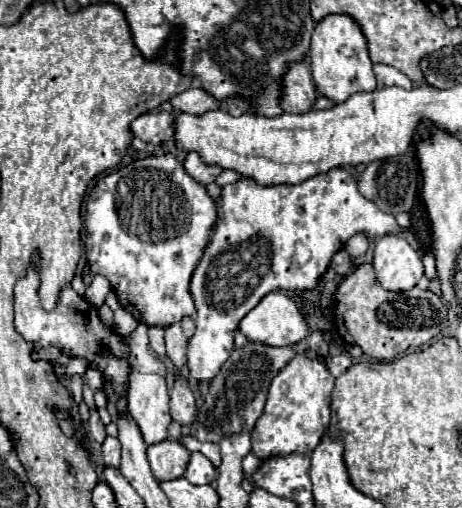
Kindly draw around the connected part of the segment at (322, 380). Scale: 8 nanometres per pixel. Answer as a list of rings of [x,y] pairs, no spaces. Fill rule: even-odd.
[[[295,355],[287,365],[271,379],[267,403],[263,415],[259,417],[255,433],[255,455],[259,459],[269,459],[273,455],[303,453],[311,455],[319,445],[331,419],[331,391],[335,377],[329,373],[321,359],[311,359],[307,355]]]

